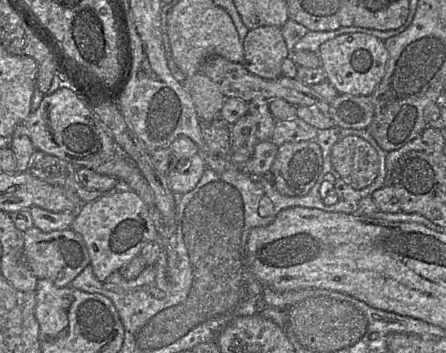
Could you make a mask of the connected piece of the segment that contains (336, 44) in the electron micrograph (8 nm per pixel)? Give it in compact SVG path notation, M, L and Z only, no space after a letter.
M346 33L321 44L318 55L326 81L331 83L339 94L370 96L381 82L386 71L388 51L384 41L362 33Z

